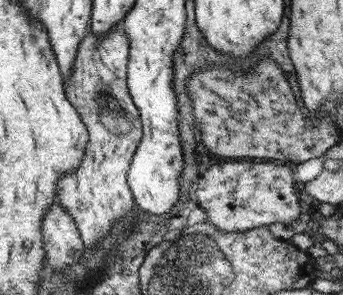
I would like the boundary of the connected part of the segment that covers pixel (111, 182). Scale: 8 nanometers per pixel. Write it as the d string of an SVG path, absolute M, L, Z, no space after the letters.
M118 22L102 40L94 38L88 28L86 38L78 48L74 70L64 84L68 102L78 110L90 138L78 170L60 178L56 196L74 220L74 228L86 248L102 242L116 226L116 220L130 214L134 206L126 176L142 140L142 120L136 104L132 104L134 100L130 100L128 84L124 84L124 76L128 76L126 58L130 58L130 42L122 24L124 22Z

